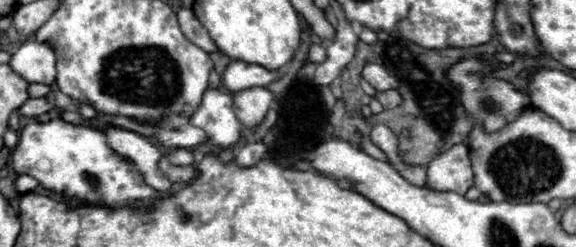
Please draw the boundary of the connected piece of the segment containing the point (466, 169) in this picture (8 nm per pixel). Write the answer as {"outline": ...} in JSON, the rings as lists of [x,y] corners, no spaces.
{"outline":[[[456,145],[448,153],[438,155],[428,167],[428,183],[434,191],[454,191],[466,195],[474,185],[470,151],[466,145]]]}

